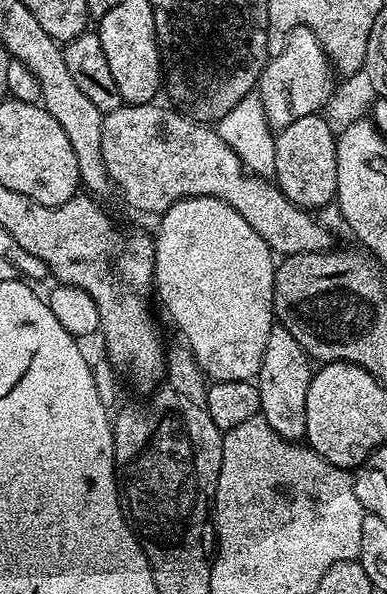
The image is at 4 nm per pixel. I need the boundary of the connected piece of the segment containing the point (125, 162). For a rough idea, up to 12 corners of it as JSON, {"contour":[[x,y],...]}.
{"contour":[[156,103],[104,113],[102,163],[134,208],[226,202],[273,254],[331,235],[215,128]]}

